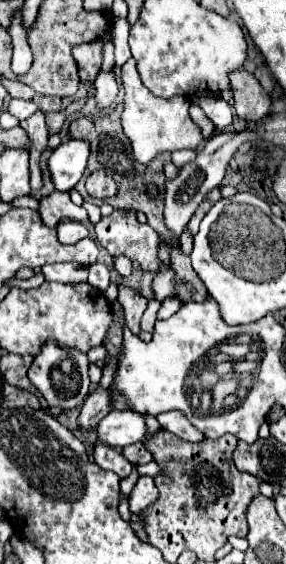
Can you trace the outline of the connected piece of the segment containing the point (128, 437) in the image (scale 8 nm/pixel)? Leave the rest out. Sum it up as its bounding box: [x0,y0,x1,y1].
[96,410,148,448]

